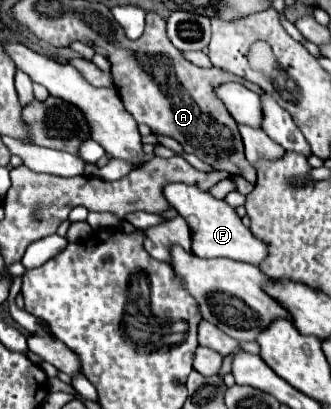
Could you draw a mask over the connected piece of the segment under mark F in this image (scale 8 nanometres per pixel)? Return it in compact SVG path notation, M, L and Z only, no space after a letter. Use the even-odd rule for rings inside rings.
M168 184L164 188L166 200L178 210L178 214L188 222L194 246L192 252L200 258L230 258L238 262L248 262L248 264L262 264L268 256L268 246L264 240L256 238L250 228L242 224L242 218L236 214L232 206L228 206L222 200L216 200L210 192L202 192L196 186L186 186L186 184Z

